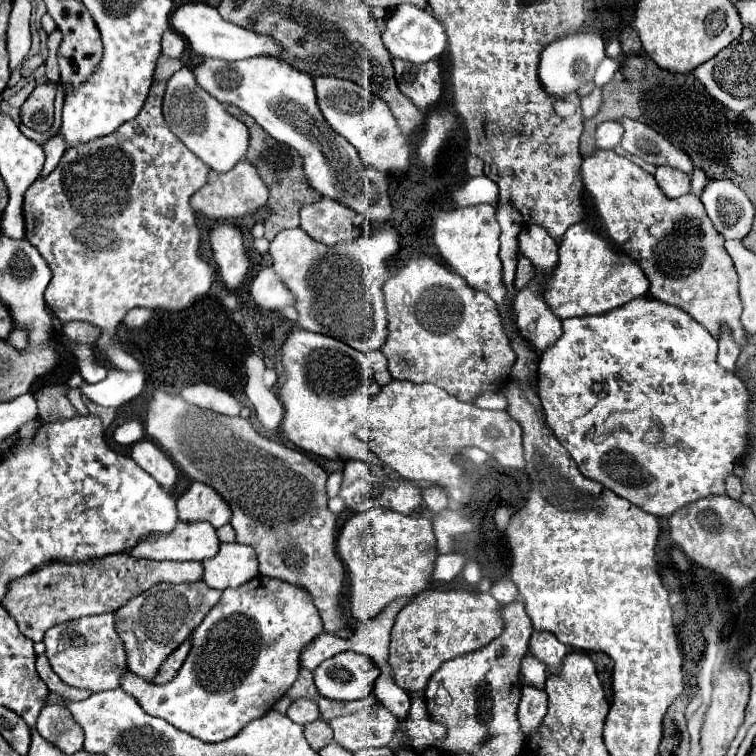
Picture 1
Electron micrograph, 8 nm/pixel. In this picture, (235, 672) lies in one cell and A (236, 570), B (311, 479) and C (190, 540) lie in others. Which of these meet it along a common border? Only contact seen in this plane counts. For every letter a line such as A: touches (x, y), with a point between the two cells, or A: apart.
A: touches (241, 584)
B: touches (304, 589)
C: apart

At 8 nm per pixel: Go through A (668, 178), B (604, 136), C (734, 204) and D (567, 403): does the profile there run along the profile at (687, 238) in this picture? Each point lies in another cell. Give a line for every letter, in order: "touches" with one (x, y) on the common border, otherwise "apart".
A: touches (664, 192)
B: touches (604, 148)
C: touches (710, 219)
D: touches (685, 312)

